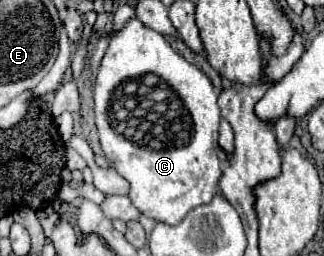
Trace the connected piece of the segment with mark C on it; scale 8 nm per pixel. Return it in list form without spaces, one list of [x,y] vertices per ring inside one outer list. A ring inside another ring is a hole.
[[[132,17],[120,31],[112,35],[94,85],[96,127],[106,159],[130,183],[128,197],[142,215],[168,225],[178,225],[190,209],[212,201],[222,173],[222,165],[216,155],[220,123],[216,99],[218,97],[210,79],[196,65],[178,55],[164,35],[146,27],[140,19]],[[146,73],[156,73],[162,77],[178,93],[184,109],[154,111],[158,115],[154,117],[156,121],[130,119],[126,129],[114,129],[108,117],[114,89]]]

